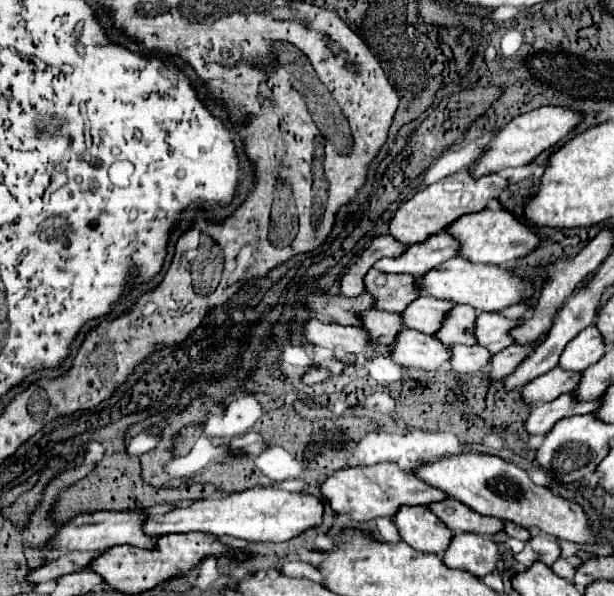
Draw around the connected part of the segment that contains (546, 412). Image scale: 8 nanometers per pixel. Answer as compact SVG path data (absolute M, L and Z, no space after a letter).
M563 394L553 402L533 406L523 426L531 436L547 434L551 430L551 424L555 424L555 420L561 420L563 416L571 416L571 414L589 414L593 412L595 404L597 404L595 400L587 404L575 404L571 400L571 394Z

